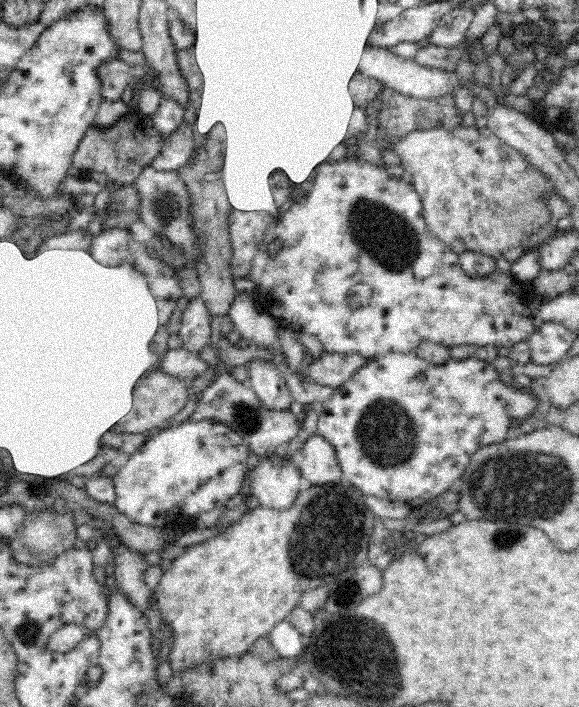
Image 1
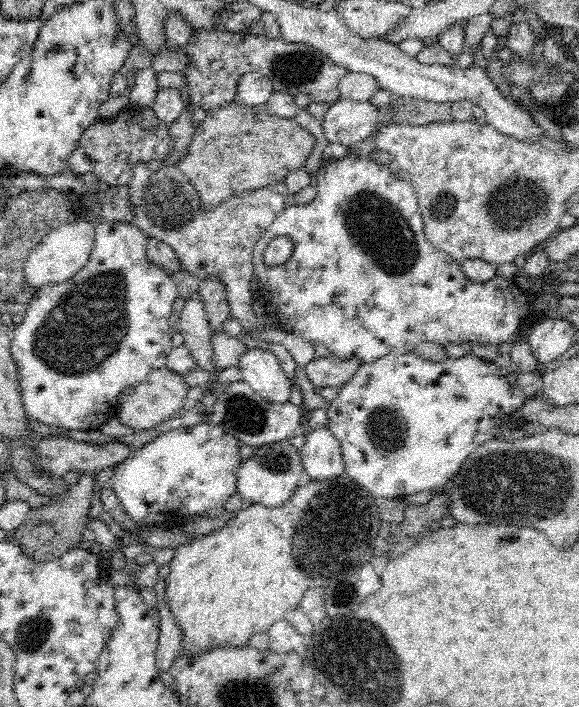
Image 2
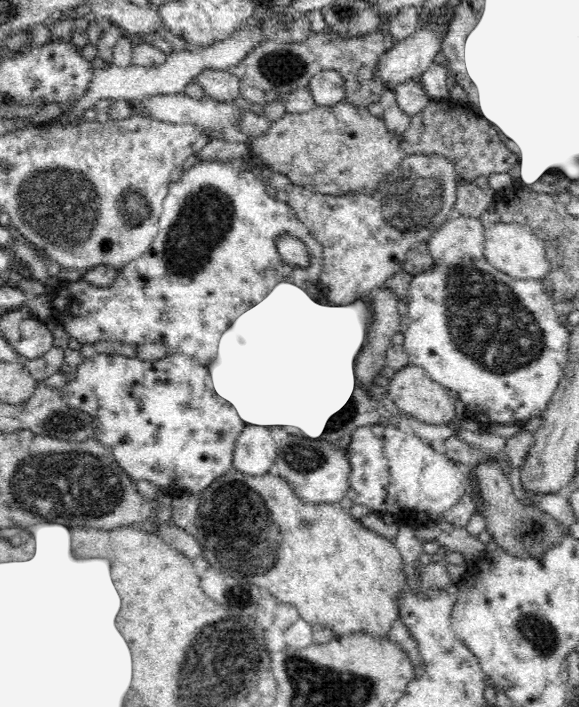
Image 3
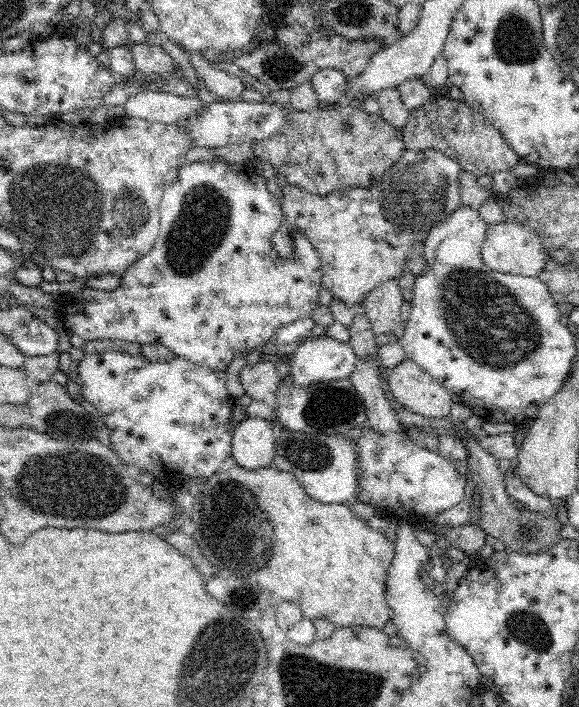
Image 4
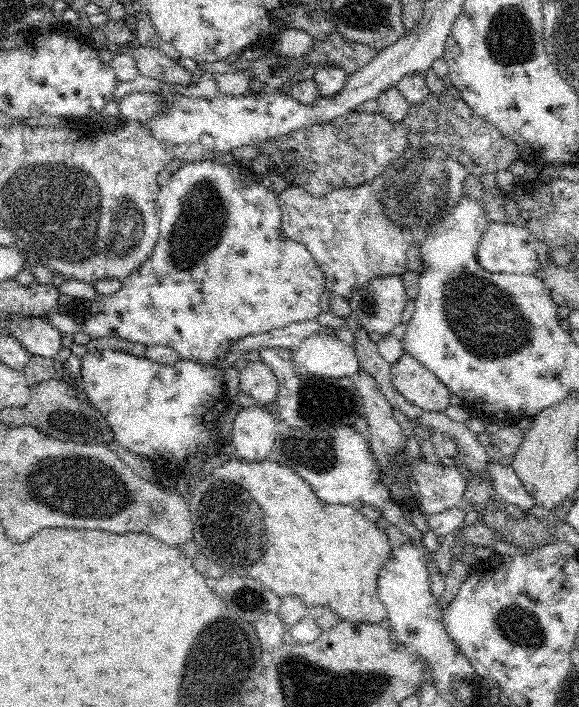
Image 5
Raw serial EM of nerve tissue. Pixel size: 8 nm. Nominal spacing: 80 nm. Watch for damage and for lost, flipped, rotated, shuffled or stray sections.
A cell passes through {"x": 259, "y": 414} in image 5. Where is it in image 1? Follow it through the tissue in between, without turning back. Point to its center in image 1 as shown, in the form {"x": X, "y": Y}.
{"x": 319, "y": 465}

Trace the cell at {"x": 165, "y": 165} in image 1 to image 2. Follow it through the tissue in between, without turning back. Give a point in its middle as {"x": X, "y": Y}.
{"x": 216, "y": 59}

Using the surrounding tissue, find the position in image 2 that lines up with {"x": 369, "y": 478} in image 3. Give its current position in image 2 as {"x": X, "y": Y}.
{"x": 209, "y": 478}

